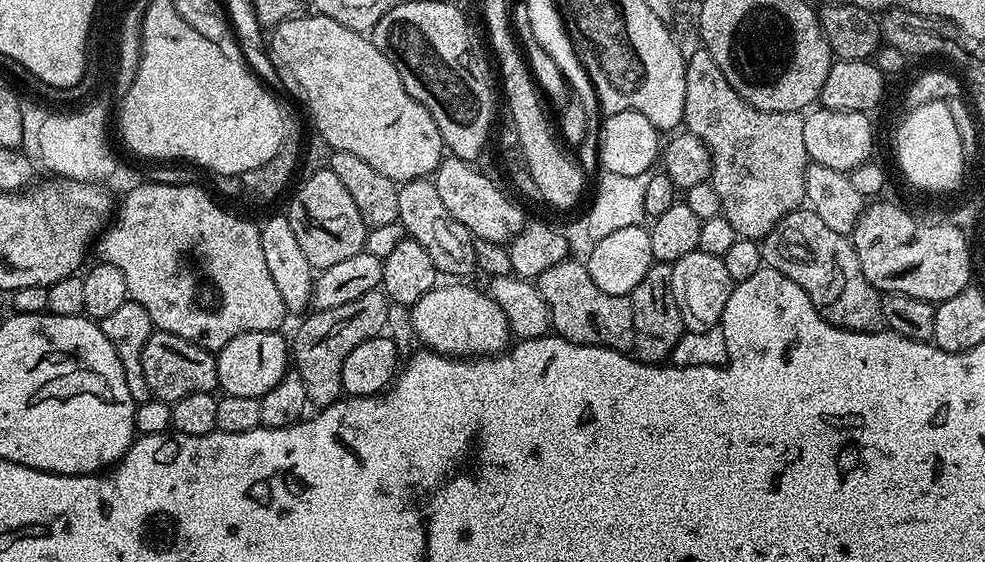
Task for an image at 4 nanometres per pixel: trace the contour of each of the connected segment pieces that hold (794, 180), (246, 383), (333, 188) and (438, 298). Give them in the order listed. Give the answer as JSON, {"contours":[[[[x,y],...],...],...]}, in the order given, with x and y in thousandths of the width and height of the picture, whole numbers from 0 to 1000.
{"contours":[[[[708,89],[704,100],[702,94],[697,101],[694,123],[696,125],[696,189],[694,190],[693,226],[697,233],[704,235],[709,246],[713,246],[715,256],[721,267],[721,274],[723,276],[723,311],[721,324],[725,331],[725,338],[729,338],[731,383],[737,388],[737,395],[741,395],[741,402],[745,402],[748,422],[771,431],[775,427],[778,416],[782,416],[782,409],[786,409],[786,402],[790,402],[790,395],[794,395],[794,388],[798,388],[798,381],[802,381],[807,370],[811,370],[817,361],[816,333],[818,331],[818,302],[822,286],[818,274],[818,251],[814,246],[816,206],[810,199],[779,199],[778,196],[770,196],[744,160],[741,146],[737,146],[737,132],[733,132],[733,125],[729,125],[729,110],[725,110],[723,98],[717,91]]],[[[251,591],[234,601],[229,616],[218,628],[221,690],[228,705],[263,708],[278,694],[294,658],[294,612],[279,591]]],[[[334,297],[316,308],[312,319],[301,343],[295,343],[296,358],[290,372],[294,404],[298,407],[303,432],[311,450],[311,466],[315,466],[318,480],[324,480],[340,473],[350,459],[359,459],[359,452],[370,447],[370,427],[374,422],[374,406],[368,395],[368,381],[363,381],[363,367],[359,367],[359,352],[355,352],[351,331],[347,331],[346,320],[343,319],[343,310],[339,310]]],[[[451,502],[438,512],[423,541],[417,543],[418,584],[431,621],[445,628],[446,633],[460,637],[486,637],[505,632],[517,617],[518,585],[516,568],[504,537],[492,518],[478,512],[475,502]]]]}

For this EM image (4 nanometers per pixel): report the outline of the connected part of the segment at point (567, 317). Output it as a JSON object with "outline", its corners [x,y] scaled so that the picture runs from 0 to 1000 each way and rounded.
{"outline":[[[584,459],[572,463],[558,473],[558,480],[554,480],[549,491],[543,493],[542,504],[554,537],[558,584],[563,596],[584,612],[621,619],[624,626],[637,628],[643,617],[645,609],[644,553],[641,550],[639,528],[615,523],[615,516],[607,516],[607,509],[603,509],[603,495],[599,495],[596,468],[589,464],[588,470]]]}

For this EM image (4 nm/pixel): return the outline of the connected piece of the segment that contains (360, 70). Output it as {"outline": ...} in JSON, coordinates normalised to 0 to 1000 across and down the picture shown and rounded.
{"outline":[[[302,25],[292,36],[287,36],[286,41],[275,52],[274,93],[279,112],[295,135],[303,164],[309,169],[309,178],[313,183],[314,196],[317,198],[317,214],[321,219],[320,233],[327,246],[331,246],[333,258],[340,269],[360,274],[363,281],[370,283],[374,294],[380,295],[380,302],[384,302],[384,310],[392,310],[392,317],[397,320],[409,324],[411,320],[429,320],[438,315],[447,294],[448,285],[452,283],[451,247],[445,231],[445,224],[441,224],[441,210],[437,210],[432,189],[428,189],[420,174],[416,174],[416,167],[408,153],[408,139],[404,139],[404,125],[400,125],[400,110],[396,110],[396,103],[392,103],[392,96],[388,96],[388,89],[384,89],[384,82],[380,82],[371,59],[355,53],[351,46],[347,46],[347,39],[339,39],[339,32],[331,32],[324,25],[316,27]]]}

